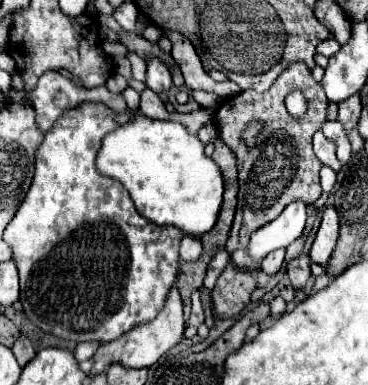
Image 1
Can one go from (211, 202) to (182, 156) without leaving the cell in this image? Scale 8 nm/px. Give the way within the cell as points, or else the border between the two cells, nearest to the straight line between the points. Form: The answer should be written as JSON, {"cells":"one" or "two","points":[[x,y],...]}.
{"cells":"one","points":[[196,183]]}

